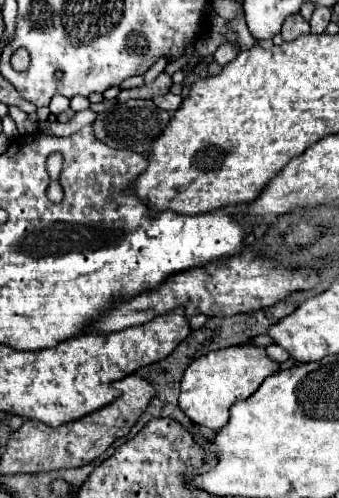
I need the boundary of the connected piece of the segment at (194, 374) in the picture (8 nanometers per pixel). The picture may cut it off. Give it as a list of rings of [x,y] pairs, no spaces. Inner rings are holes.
[[[227,346],[213,350],[187,366],[181,380],[179,406],[195,424],[219,430],[229,422],[229,408],[235,402],[249,398],[261,382],[279,372],[279,368],[281,364],[271,360],[261,346]]]

